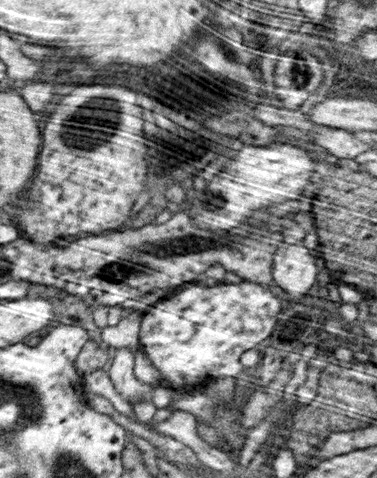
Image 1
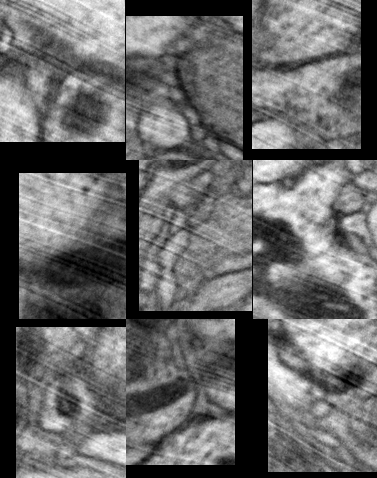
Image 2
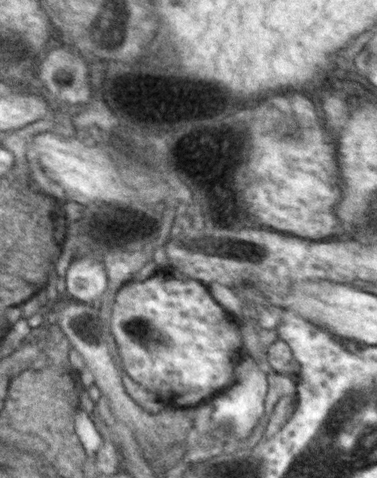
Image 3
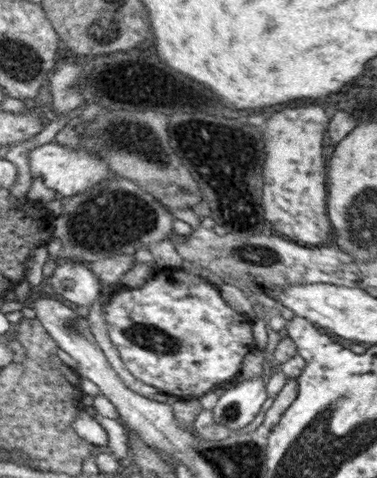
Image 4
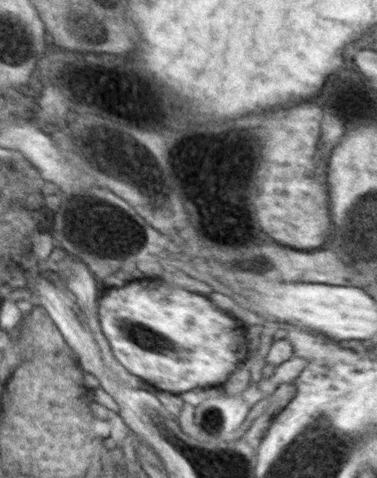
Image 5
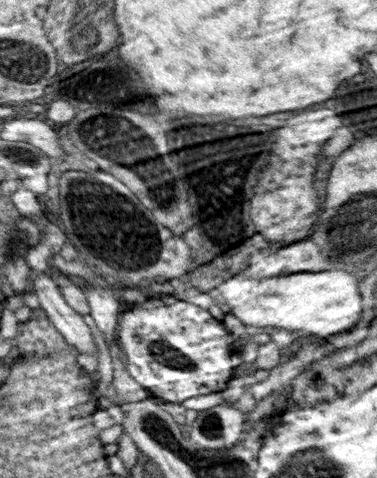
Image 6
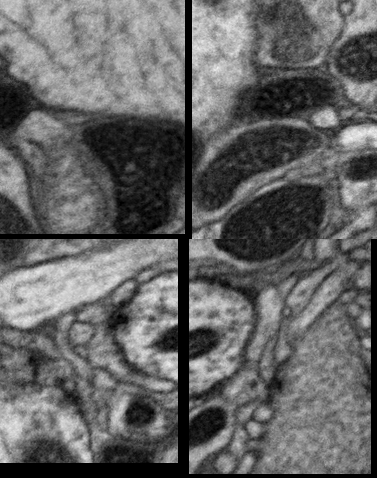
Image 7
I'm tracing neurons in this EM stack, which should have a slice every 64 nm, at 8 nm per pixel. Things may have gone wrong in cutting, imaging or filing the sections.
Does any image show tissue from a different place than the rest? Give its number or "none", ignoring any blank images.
none

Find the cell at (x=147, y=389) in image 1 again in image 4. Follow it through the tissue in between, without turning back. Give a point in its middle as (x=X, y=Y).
(x=238, y=407)

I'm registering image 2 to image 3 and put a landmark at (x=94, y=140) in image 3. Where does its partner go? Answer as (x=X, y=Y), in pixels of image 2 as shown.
(x=35, y=465)

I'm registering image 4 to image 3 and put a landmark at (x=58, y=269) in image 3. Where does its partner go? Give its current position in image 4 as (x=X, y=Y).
(x=42, y=268)

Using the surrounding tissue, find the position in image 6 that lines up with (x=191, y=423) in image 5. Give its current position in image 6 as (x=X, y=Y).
(x=191, y=428)

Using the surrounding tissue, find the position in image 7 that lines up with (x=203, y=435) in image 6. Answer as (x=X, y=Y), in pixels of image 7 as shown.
(x=148, y=419)

